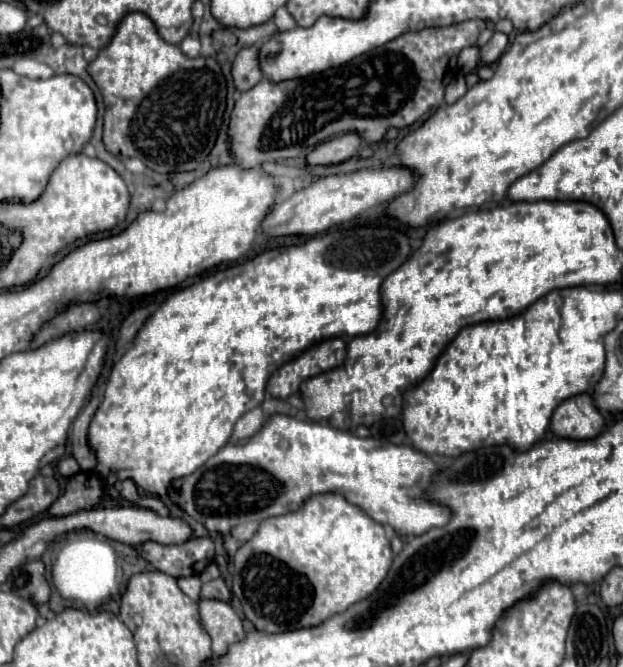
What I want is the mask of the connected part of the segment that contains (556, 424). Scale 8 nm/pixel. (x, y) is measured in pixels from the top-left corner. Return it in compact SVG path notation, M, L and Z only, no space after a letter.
M580 393L562 401L550 421L550 429L560 437L592 439L604 427L604 417L594 405L592 395Z

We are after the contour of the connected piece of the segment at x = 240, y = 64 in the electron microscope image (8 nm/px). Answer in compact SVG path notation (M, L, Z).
M256 47L242 49L232 63L232 79L238 91L248 91L264 79L258 67L258 61L256 61L256 53L258 53Z

